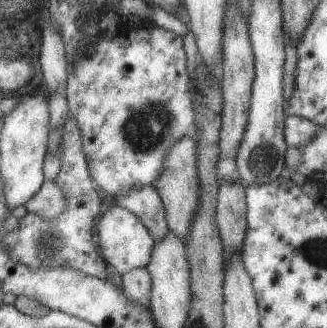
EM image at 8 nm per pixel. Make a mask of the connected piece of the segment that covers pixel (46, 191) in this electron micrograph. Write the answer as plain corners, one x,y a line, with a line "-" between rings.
45,180
38,192
32,198
28,198
23,206
28,213
36,214
47,221
59,216
66,208
66,202
56,183
53,180

